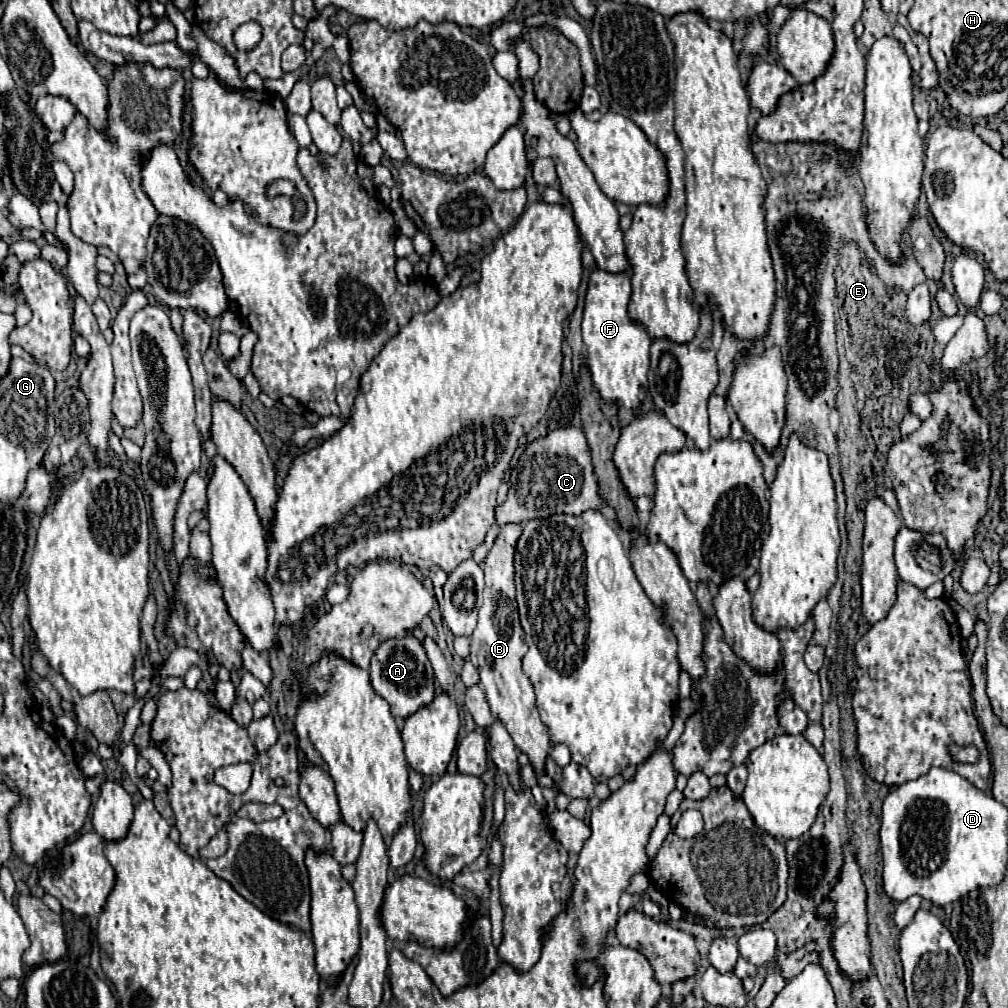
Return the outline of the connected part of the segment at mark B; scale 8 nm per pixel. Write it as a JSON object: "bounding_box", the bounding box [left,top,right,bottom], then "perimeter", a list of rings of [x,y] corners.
{"bounding_box":[470,523,550,775],"perimeter":[[[520,523],[504,525],[484,561],[484,581],[486,581],[484,605],[480,607],[478,625],[472,633],[470,661],[480,673],[480,687],[486,693],[492,715],[504,723],[514,745],[528,755],[534,773],[540,775],[544,773],[544,761],[550,751],[550,737],[536,711],[536,697],[532,683],[528,681],[528,677],[524,677],[522,671],[522,657],[526,655],[528,645],[524,641],[524,631],[518,617],[516,587],[514,587],[514,551],[520,533],[522,533]]]}

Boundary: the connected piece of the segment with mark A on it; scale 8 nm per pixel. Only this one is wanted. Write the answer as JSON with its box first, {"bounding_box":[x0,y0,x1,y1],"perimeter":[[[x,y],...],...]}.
{"bounding_box":[370,635,434,719],"perimeter":[[[412,635],[402,641],[388,639],[380,645],[370,661],[370,683],[374,691],[384,701],[388,701],[394,719],[410,717],[412,713],[416,713],[416,709],[432,703],[434,699],[434,671],[430,659],[426,657],[424,647]]]}

